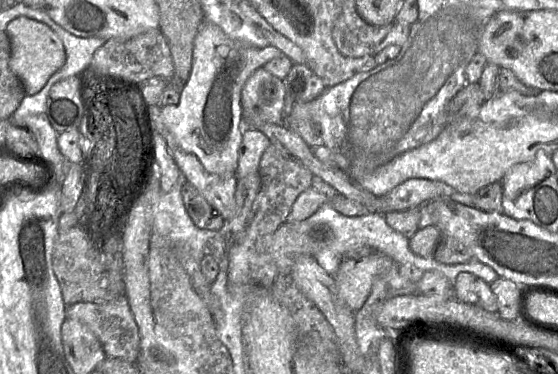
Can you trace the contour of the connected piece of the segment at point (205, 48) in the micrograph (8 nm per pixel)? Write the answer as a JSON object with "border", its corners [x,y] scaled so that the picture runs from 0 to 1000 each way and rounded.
{"border":[[[366,51],[348,107],[344,182],[321,273],[289,294],[294,329],[315,388],[353,420],[384,468],[423,468],[435,358],[434,235],[444,206],[484,160],[509,147],[498,128],[428,118],[400,80]]]}

